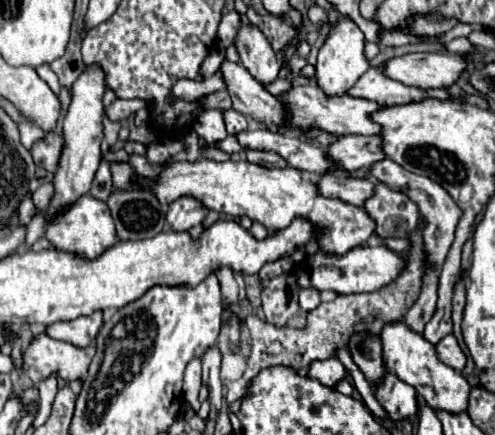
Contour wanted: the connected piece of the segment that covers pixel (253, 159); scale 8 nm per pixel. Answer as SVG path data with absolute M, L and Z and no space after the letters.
M246 151L246 159L250 163L262 165L262 167L278 167L284 169L288 163L284 163L284 159L280 159L280 155L272 153L272 151Z

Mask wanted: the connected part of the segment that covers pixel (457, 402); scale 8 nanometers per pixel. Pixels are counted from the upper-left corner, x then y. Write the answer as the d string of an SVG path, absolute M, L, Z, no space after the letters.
M400 321L386 323L380 333L380 343L384 347L384 365L390 369L390 373L412 385L432 409L444 409L448 413L462 413L468 409L468 381L460 373L456 373L456 369L444 365L438 359L434 345L428 343L420 333L412 331Z

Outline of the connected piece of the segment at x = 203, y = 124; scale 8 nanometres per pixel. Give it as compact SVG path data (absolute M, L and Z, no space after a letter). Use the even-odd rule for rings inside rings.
M214 109L214 111L202 111L196 121L194 121L194 131L206 139L206 143L214 143L214 141L222 141L228 133L222 121L222 111Z

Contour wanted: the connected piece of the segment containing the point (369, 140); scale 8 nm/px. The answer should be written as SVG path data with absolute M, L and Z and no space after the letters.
M344 135L326 147L326 155L336 163L336 169L348 173L354 173L360 167L370 167L386 157L380 149L380 137L376 135Z

